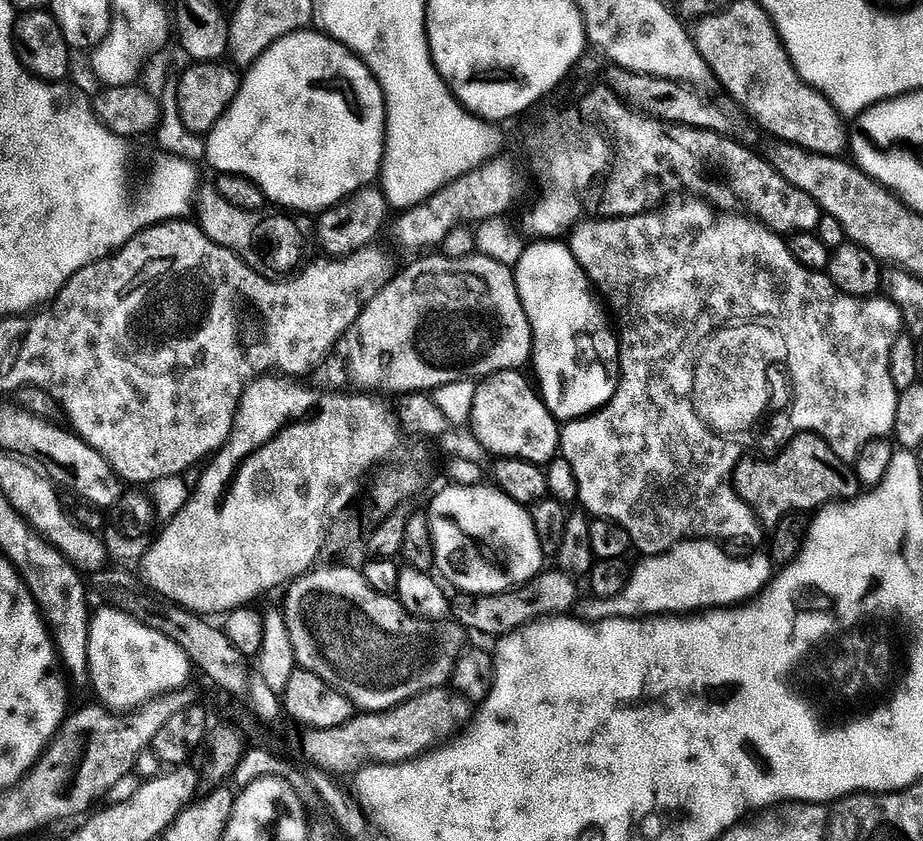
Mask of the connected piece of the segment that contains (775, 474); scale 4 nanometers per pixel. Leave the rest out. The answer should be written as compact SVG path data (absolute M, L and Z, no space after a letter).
M811 434L795 436L771 458L741 460L739 466L732 471L732 486L742 498L742 502L746 502L746 506L750 506L756 519L768 530L776 528L778 522L782 522L782 518L795 517L797 514L812 514L828 504L855 500L862 492L862 485L860 479L856 477L855 467L849 461L838 458L838 454L834 454L834 450L821 436Z

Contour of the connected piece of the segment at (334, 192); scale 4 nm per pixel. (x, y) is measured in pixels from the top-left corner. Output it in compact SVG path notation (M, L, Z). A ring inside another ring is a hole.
M312 31L295 32L274 42L250 65L234 102L207 133L206 141L208 160L217 173L250 178L262 190L265 201L273 200L277 209L319 214L379 177L386 114L384 95L372 71L346 45L323 31Z

